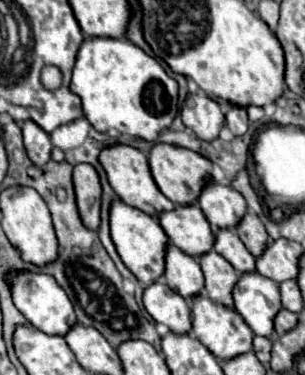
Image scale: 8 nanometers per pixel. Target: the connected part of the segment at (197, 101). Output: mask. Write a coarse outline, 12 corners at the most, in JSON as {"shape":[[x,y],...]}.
{"shape":[[192,95],[182,121],[202,141],[214,141],[224,113],[206,95]]}

